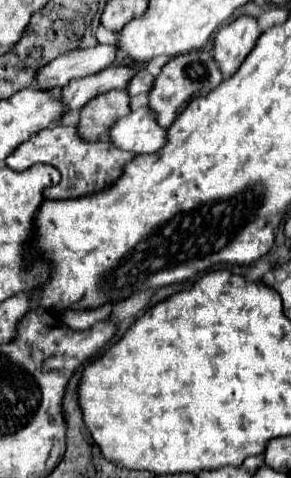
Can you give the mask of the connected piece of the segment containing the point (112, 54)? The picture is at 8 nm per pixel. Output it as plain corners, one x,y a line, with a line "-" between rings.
96,44
94,48
76,48
68,54
58,56
50,64
38,70
36,80
40,88
60,92
70,80
96,74
116,60
116,44

